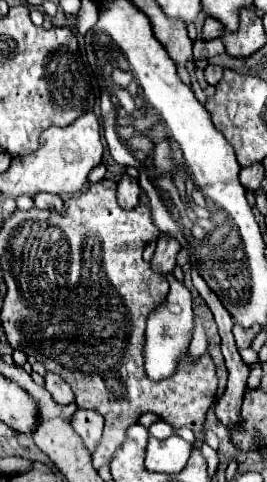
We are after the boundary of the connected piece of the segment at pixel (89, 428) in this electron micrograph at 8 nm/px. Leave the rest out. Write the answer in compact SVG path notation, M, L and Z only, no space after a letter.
M78 409L72 415L72 427L74 431L82 437L84 445L88 447L90 453L96 451L100 439L102 439L102 427L104 427L104 419L100 415L96 415L94 411L86 411L86 409Z

